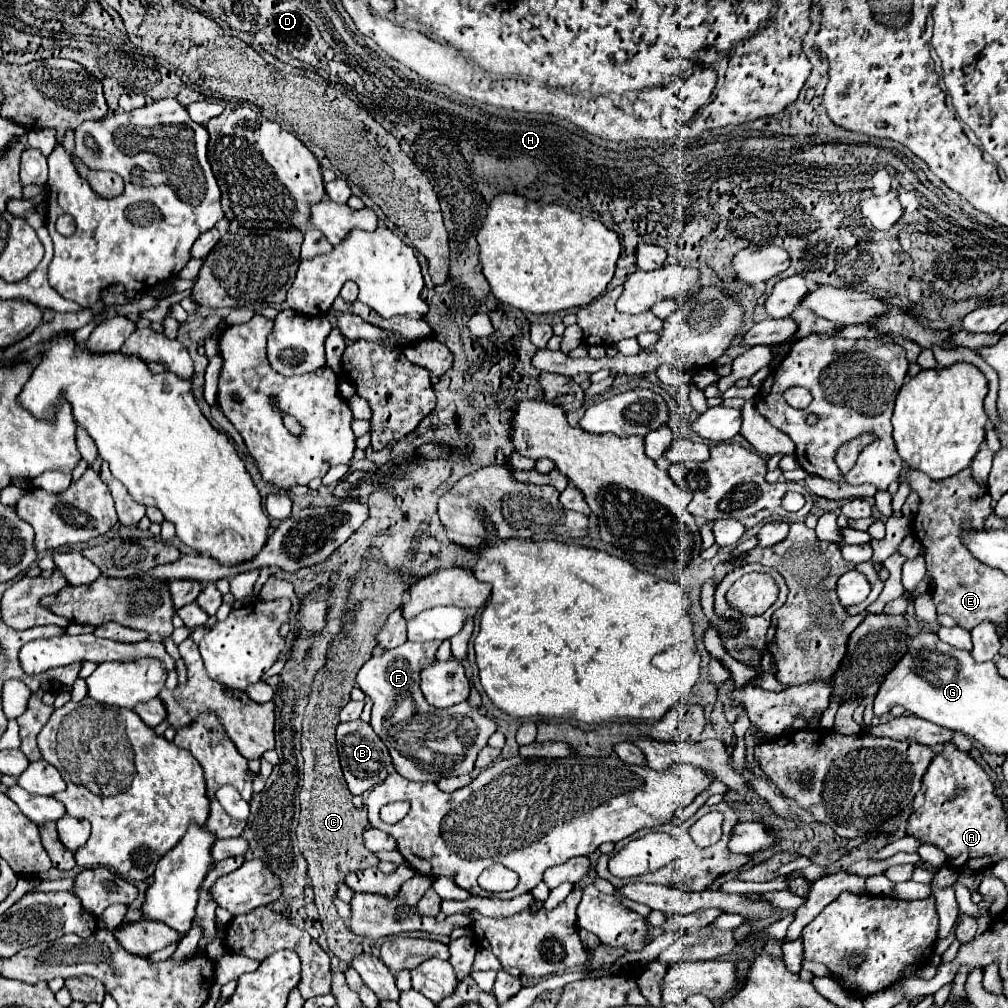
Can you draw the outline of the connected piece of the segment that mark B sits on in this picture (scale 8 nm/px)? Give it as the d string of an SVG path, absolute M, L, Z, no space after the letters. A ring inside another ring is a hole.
M363 720L339 724L337 726L337 750L339 750L339 758L341 758L343 776L347 780L351 794L355 794L355 796L363 794L387 778L389 766L391 766L391 756L389 756L387 746L383 744L383 740L373 732L371 724L363 722Z

